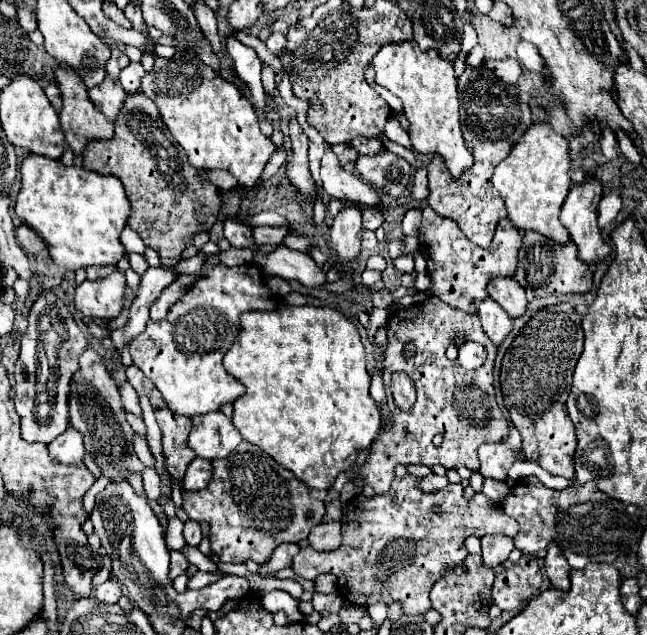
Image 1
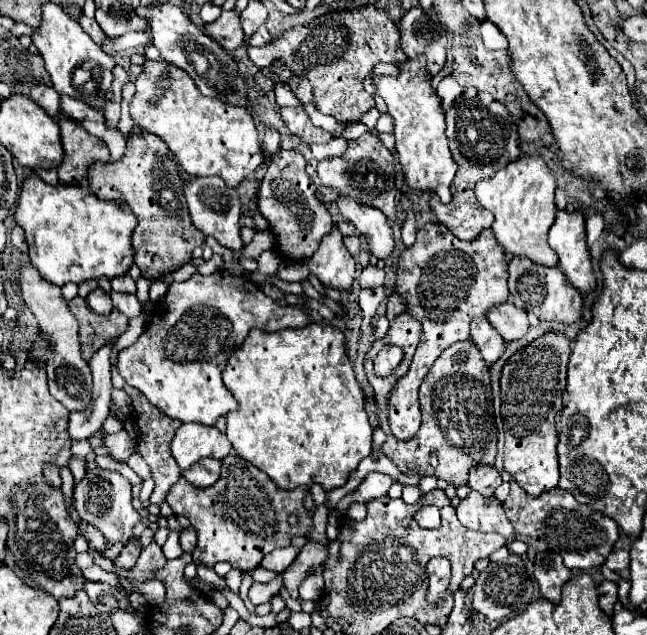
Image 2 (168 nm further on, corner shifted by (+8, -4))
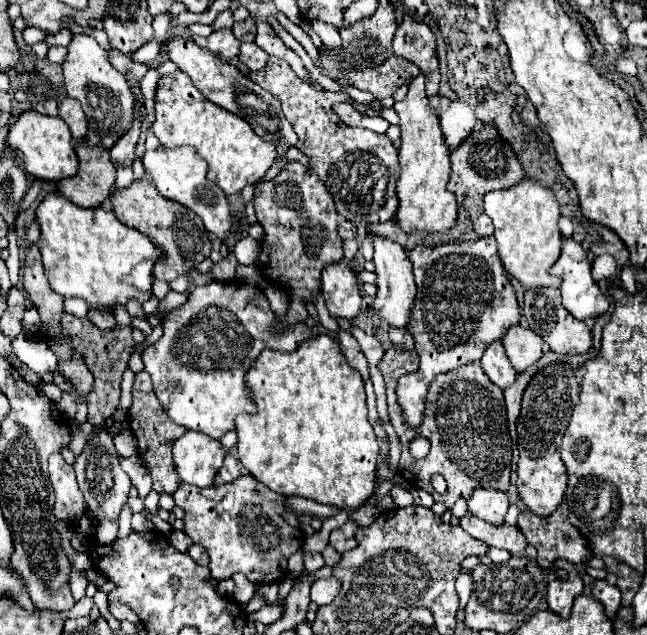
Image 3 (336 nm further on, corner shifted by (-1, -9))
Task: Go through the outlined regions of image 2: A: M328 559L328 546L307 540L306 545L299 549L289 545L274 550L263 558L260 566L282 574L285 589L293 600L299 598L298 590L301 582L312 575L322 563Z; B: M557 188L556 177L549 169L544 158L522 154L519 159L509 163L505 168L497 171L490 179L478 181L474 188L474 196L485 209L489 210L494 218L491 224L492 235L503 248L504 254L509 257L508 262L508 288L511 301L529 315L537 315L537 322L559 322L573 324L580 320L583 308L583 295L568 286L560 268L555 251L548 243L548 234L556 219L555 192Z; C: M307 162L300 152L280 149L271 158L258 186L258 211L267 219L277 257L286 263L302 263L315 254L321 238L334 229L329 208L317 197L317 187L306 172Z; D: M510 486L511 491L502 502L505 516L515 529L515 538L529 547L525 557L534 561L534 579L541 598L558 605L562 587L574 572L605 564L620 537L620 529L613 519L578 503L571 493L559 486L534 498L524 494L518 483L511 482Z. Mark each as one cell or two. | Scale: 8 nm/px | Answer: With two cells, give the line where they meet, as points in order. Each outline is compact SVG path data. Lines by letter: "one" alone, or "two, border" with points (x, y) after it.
A: two, border (300, 549), (290, 565), (281, 573)
B: two, border (509, 257), (525, 257), (542, 266), (554, 266), (557, 268)
C: one
D: two, border (533, 560), (540, 551), (556, 551), (563, 563), (573, 572)

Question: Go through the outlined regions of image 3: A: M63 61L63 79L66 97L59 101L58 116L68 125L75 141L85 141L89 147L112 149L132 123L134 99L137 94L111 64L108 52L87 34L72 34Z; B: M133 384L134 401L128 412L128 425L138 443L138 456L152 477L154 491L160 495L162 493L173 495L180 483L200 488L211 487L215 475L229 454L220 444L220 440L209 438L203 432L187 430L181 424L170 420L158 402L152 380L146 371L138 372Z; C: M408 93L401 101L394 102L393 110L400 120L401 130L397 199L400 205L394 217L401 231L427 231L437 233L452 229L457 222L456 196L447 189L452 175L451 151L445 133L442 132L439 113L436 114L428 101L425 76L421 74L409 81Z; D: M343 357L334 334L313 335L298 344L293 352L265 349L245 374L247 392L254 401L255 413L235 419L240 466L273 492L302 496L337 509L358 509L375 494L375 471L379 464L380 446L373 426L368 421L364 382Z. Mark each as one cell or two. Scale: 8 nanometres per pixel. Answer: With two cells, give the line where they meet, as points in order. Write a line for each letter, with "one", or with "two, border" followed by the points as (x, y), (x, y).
A: two, border (67, 95), (74, 98), (80, 104), (85, 115), (87, 131), (84, 139)
B: two, border (187, 430), (171, 445), (173, 465), (181, 482)
C: one
D: one

